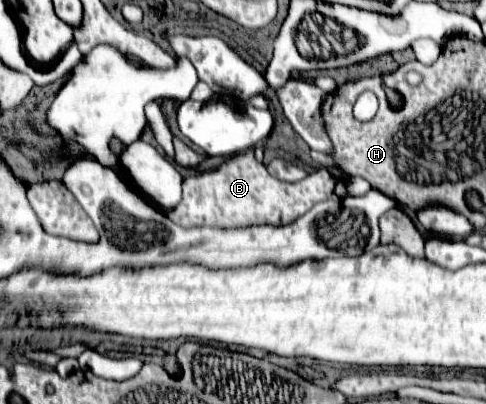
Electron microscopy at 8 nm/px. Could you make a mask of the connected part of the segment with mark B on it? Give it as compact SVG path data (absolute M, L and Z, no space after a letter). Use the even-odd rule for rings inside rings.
M245 150L229 156L217 170L183 178L183 198L173 210L167 212L167 218L183 228L239 228L257 224L285 226L295 222L307 210L311 210L313 204L327 200L329 194L345 198L347 186L343 180L335 178L327 168L319 168L299 182L279 182L277 178L269 176L261 162L255 160L253 150Z

